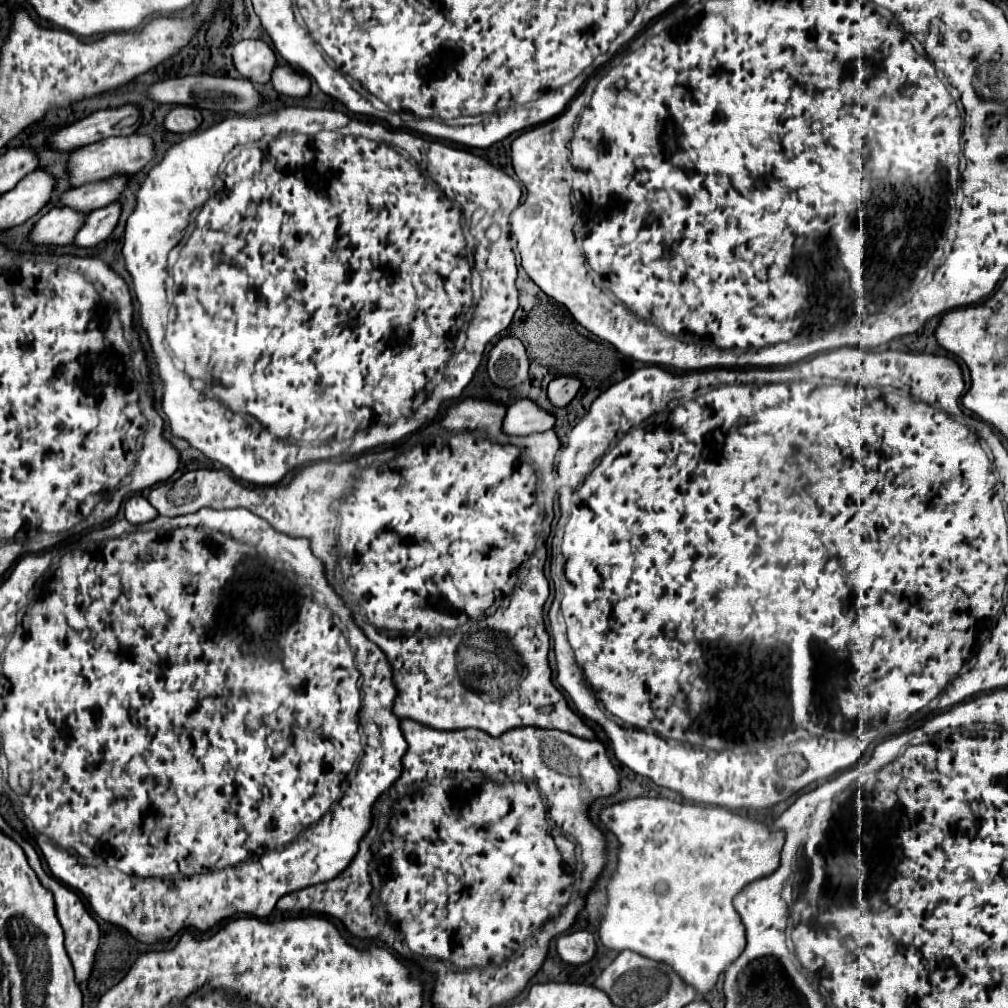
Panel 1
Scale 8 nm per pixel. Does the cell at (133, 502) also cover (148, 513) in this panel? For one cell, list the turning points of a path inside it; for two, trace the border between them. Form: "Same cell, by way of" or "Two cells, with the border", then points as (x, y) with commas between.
Same cell, by way of (136, 509)

